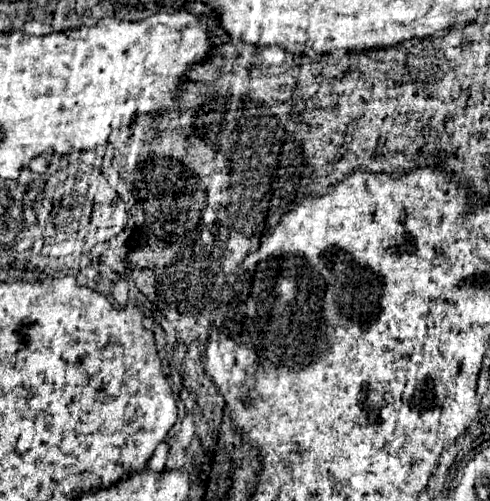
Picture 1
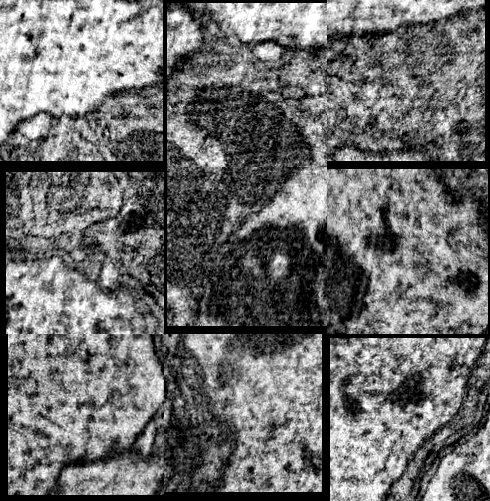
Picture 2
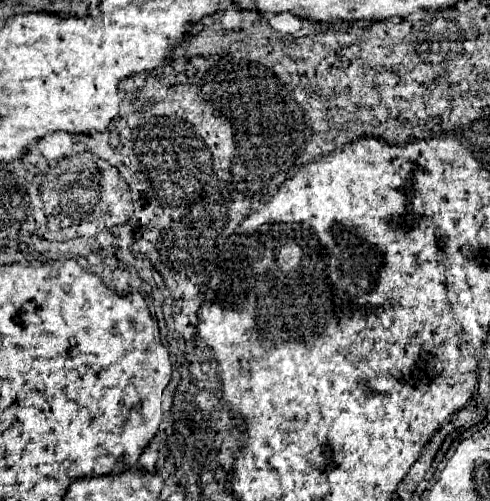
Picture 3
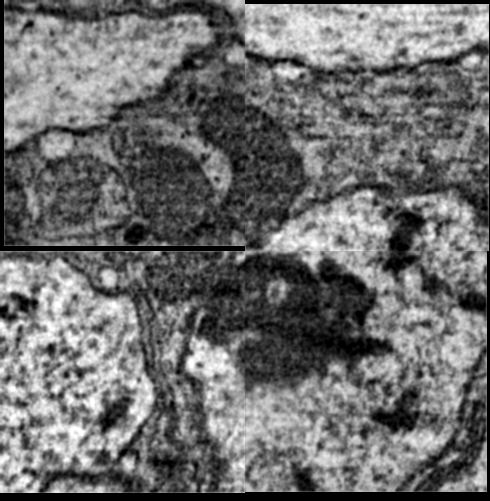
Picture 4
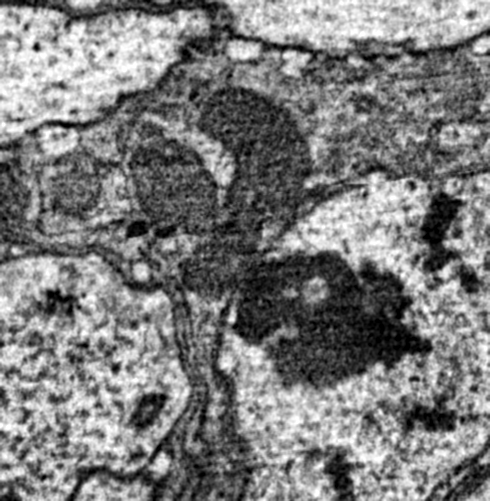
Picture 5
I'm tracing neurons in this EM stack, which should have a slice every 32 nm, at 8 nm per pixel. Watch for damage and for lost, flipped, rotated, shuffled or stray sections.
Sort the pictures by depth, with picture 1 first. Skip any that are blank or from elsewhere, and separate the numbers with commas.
1, 2, 3, 4, 5

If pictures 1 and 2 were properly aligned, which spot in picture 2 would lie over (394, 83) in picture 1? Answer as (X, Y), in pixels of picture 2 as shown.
(391, 68)

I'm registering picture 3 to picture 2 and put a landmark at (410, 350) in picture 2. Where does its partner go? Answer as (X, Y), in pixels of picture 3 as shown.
(419, 326)

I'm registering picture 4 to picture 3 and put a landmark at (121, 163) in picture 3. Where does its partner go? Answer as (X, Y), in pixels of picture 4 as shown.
(121, 165)

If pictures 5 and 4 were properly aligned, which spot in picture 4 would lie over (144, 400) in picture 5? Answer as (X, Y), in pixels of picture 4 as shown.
(108, 404)

